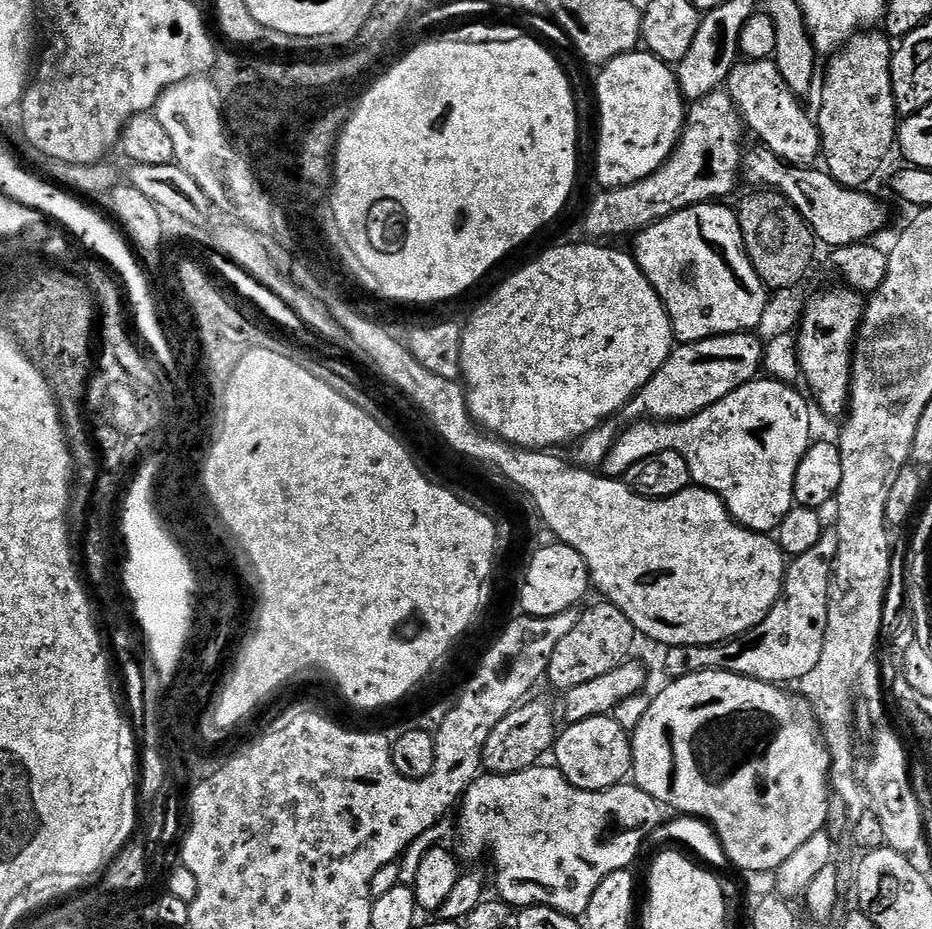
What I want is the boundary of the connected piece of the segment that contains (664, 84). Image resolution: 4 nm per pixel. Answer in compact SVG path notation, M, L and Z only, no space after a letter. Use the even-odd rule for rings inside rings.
M637 50L627 52L618 58L614 58L608 64L599 69L600 77L596 80L596 104L600 107L600 145L596 148L596 180L600 183L601 189L624 188L628 184L633 184L639 180L646 179L650 174L654 174L663 166L676 149L676 143L680 141L680 134L684 130L684 121L686 119L686 101L684 95L680 93L680 82L677 73L663 60L653 56L647 50Z

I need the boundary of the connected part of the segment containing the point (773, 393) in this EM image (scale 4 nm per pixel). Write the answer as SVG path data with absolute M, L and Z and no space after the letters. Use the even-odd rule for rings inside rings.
M757 378L738 386L738 390L714 402L714 406L706 406L706 410L684 420L657 422L651 418L644 418L639 422L629 423L628 429L625 432L623 429L617 435L614 446L610 446L610 454L606 454L602 465L603 475L623 478L630 466L634 466L634 462L642 462L642 458L650 458L650 454L658 454L662 450L674 450L682 454L682 458L686 458L693 485L717 492L737 524L749 528L751 532L775 533L782 518L786 518L786 514L794 506L794 474L798 474L798 466L814 442L813 409L809 401L804 401L796 390L793 385L783 384L780 380Z

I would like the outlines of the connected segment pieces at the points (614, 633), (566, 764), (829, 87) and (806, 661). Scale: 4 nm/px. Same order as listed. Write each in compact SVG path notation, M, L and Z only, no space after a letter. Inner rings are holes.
M599 602L593 608L584 608L578 618L578 626L554 646L546 673L547 683L552 683L559 690L582 686L582 682L591 682L602 674L610 674L618 665L625 663L632 652L632 643L638 640L636 627L618 610L618 606Z
M615 715L591 716L582 722L574 722L559 729L554 745L555 767L578 790L601 792L615 784L623 784L632 775L632 737L622 726L618 726Z
M861 30L855 36L851 36L849 40L844 43L844 47L839 52L835 53L827 61L828 69L823 69L822 83L820 88L820 113L815 113L814 119L816 126L820 130L820 146L822 149L822 161L824 160L823 167L831 174L835 180L840 183L843 188L855 188L857 190L865 187L864 183L871 178L876 172L876 167L883 162L888 156L888 151L893 151L894 145L898 140L898 113L896 110L896 103L894 102L894 90L892 89L892 54L894 51L894 44L891 39L883 31L880 30Z
M828 526L806 554L791 557L784 570L784 585L778 602L774 602L770 614L746 634L725 640L723 644L668 648L664 656L664 672L668 678L677 680L695 672L729 672L777 686L792 686L804 680L806 674L818 666L818 658L822 658L832 564L838 554L839 541L835 527Z

